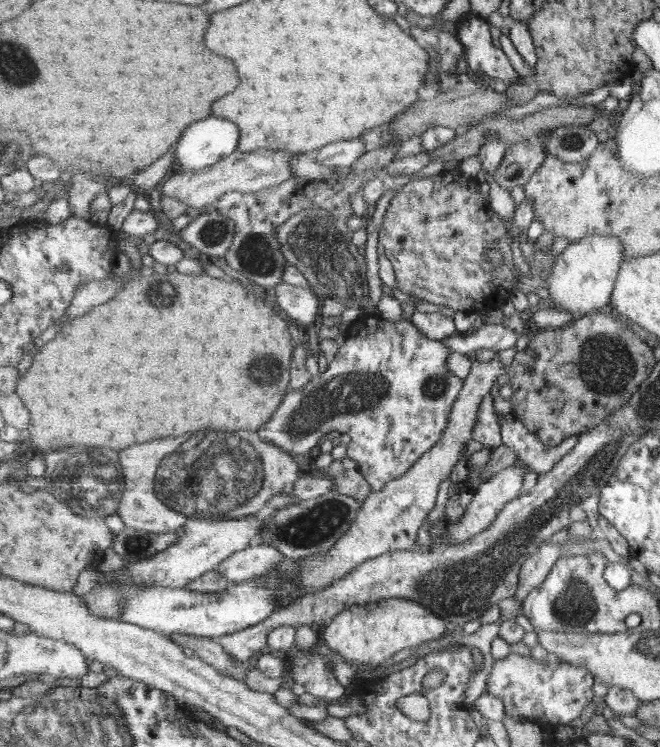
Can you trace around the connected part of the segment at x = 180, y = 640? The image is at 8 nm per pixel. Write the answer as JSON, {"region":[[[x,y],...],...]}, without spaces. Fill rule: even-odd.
{"region":[[[177,633],[172,639],[177,644],[191,649],[193,654],[200,656],[205,662],[230,677],[243,679],[254,668],[249,668],[249,662],[239,662],[233,656],[229,656],[229,652],[224,650],[214,637]]]}

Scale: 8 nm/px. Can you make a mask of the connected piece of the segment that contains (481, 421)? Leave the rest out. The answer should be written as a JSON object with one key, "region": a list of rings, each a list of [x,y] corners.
{"region":[[[485,395],[484,404],[477,413],[473,439],[486,448],[497,448],[502,444],[501,417],[495,413],[495,398]]]}

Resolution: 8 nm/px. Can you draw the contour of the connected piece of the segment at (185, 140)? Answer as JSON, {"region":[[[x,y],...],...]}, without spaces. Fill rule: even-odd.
{"region":[[[209,116],[197,124],[191,124],[174,146],[175,170],[185,173],[201,173],[237,151],[240,138],[239,125],[232,120],[225,120],[221,116]]]}

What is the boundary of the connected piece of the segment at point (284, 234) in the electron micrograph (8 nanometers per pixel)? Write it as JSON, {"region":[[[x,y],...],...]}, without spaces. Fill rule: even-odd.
{"region":[[[309,206],[307,209],[299,210],[293,214],[290,220],[277,227],[277,240],[281,244],[281,252],[289,260],[289,264],[297,266],[309,280],[310,288],[322,299],[330,298],[336,302],[355,308],[365,307],[369,299],[369,282],[365,276],[364,257],[360,255],[356,247],[364,245],[366,241],[366,231],[364,227],[351,233],[347,227],[348,222],[337,219],[333,213],[325,208]]]}

